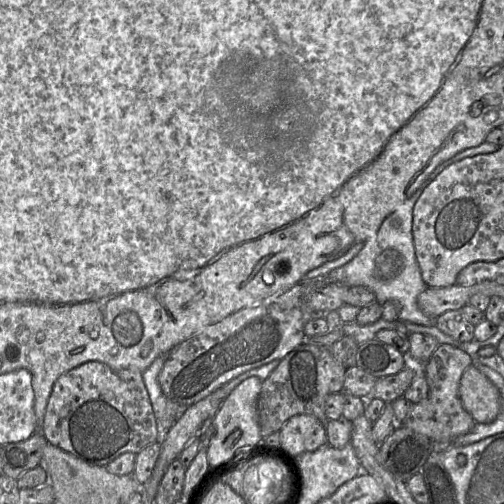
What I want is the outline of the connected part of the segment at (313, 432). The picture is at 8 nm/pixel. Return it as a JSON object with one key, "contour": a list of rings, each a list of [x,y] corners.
{"contour":[[[295,415],[287,420],[280,433],[280,446],[294,456],[313,452],[327,445],[325,424],[311,415]]]}

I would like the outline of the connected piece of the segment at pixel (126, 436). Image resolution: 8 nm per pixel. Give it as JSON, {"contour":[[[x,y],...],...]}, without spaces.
{"contour":[[[99,361],[86,362],[56,380],[41,430],[50,444],[101,467],[121,454],[137,454],[157,441],[156,418],[142,372],[113,370]]]}

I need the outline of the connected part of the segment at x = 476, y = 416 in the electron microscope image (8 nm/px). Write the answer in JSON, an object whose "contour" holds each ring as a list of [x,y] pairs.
{"contour":[[[468,367],[460,380],[459,398],[476,423],[491,423],[500,412],[500,394],[496,386],[477,368]]]}

